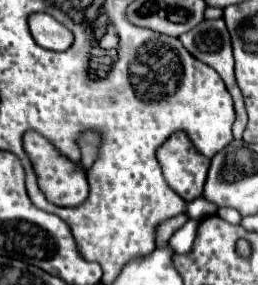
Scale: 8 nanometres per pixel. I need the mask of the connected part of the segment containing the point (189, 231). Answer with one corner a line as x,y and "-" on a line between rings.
190,219
184,227
180,227
172,239
170,239
170,245
174,247
176,253
188,253
188,249
192,247
194,243
194,237
196,237
196,227
200,225
198,219

